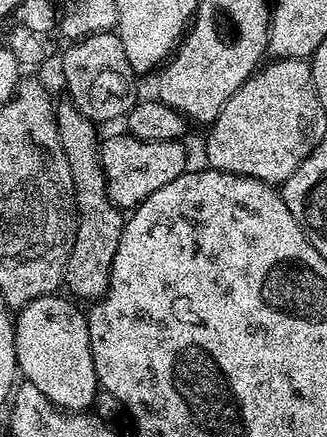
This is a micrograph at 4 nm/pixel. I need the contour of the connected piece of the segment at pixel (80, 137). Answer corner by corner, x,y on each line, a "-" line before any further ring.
64,98
63,101
60,99
56,103
55,121
58,122
58,134
65,150
65,158
69,162
69,170
73,170
75,209
77,210
75,241
67,259
63,284
65,288
68,288
66,291
76,301
98,302
103,299
109,286
113,258
121,242
125,216
107,193
107,180
103,176
99,157
101,142
99,137
97,138
96,123
82,114
69,98

